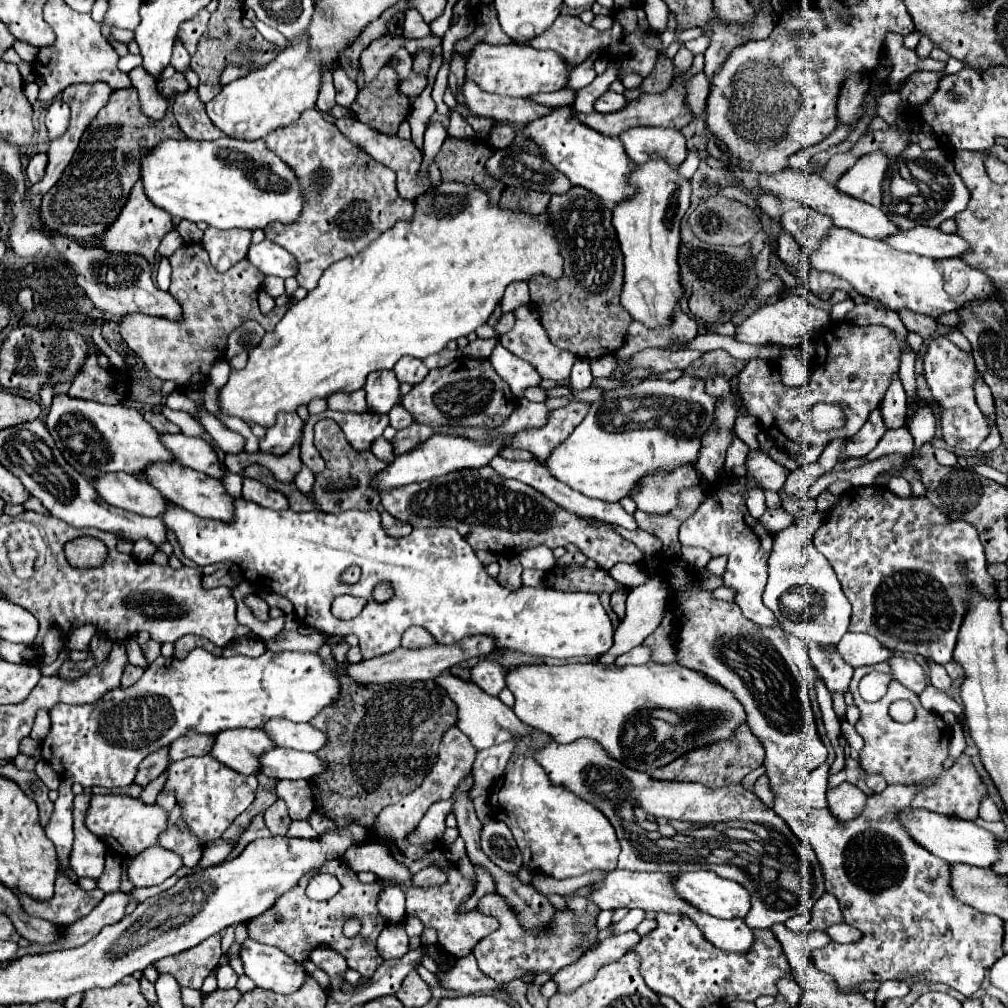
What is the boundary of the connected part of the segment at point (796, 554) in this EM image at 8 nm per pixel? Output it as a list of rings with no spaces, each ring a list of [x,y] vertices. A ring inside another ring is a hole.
[[[824,514],[800,518],[788,528],[773,536],[772,550],[768,559],[768,584],[762,594],[764,604],[776,614],[782,628],[807,643],[823,640],[838,642],[850,624],[850,602],[844,596],[840,582],[828,560],[814,548],[813,536],[824,522]]]

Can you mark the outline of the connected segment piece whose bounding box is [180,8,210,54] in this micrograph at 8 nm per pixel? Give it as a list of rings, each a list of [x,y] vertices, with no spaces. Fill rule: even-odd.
[[[204,8],[196,18],[188,20],[186,24],[180,24],[182,44],[184,44],[184,48],[186,48],[190,54],[196,52],[198,40],[200,40],[200,36],[206,32],[206,22],[208,22],[208,18],[210,18],[210,14],[208,14],[208,10]]]

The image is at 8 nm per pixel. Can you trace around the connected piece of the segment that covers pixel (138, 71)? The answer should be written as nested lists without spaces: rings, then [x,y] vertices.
[[[134,68],[130,74],[132,86],[138,90],[140,94],[140,102],[142,102],[142,112],[150,118],[162,118],[166,112],[166,100],[164,96],[160,96],[158,88],[156,88],[156,80],[148,76],[148,72],[140,68]]]

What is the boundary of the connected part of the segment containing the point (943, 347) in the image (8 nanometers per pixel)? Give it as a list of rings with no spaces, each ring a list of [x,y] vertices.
[[[938,336],[928,344],[928,352],[924,358],[924,374],[934,400],[942,406],[942,436],[952,448],[968,452],[974,452],[982,444],[982,440],[990,434],[986,418],[982,416],[972,392],[974,372],[976,366],[972,356],[962,352],[946,336]]]

